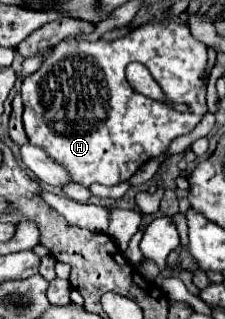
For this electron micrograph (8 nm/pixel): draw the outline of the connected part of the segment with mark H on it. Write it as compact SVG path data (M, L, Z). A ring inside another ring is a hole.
M161 21L161 23L147 23L131 31L115 41L85 41L77 37L63 39L43 61L41 69L29 75L21 85L21 97L25 105L23 125L31 145L37 145L51 153L55 161L61 161L67 171L71 173L73 181L89 187L93 183L103 185L117 185L129 181L143 163L153 157L159 157L167 151L169 143L179 137L187 135L195 129L195 125L207 113L205 105L205 77L207 77L207 47L205 43L197 41L187 23L181 21ZM129 63L143 63L153 79L161 85L163 93L171 103L185 103L187 111L173 111L167 103L153 101L141 93L137 93L125 77L125 67Z

